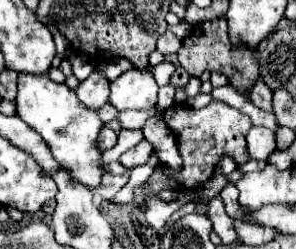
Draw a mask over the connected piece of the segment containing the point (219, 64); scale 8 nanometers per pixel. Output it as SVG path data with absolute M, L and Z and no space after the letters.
M212 19L212 21L204 21L204 23L196 25L192 29L192 33L186 39L182 39L182 47L178 51L178 61L188 71L188 75L194 75L194 77L200 77L202 71L210 71L210 73L218 71L218 73L226 75L228 83L232 87L238 87L238 91L242 91L244 95L248 95L252 85L258 81L258 59L256 59L254 51L250 51L246 47L230 45L226 19Z

